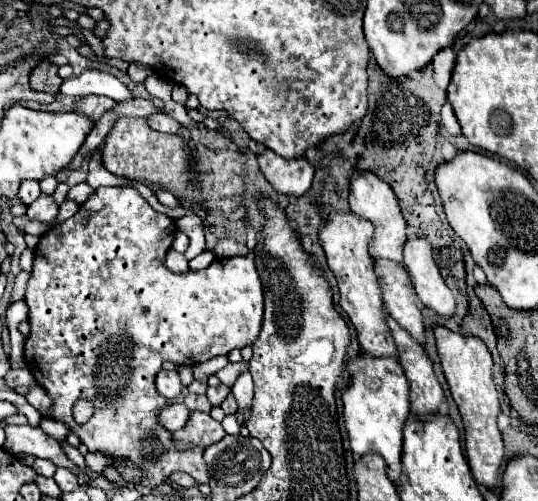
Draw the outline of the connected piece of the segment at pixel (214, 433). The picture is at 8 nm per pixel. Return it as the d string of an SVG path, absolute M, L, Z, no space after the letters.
M195 411L191 415L191 421L185 425L185 429L175 433L175 437L179 437L179 441L195 441L197 445L207 447L211 443L221 441L225 437L225 429L209 413Z

